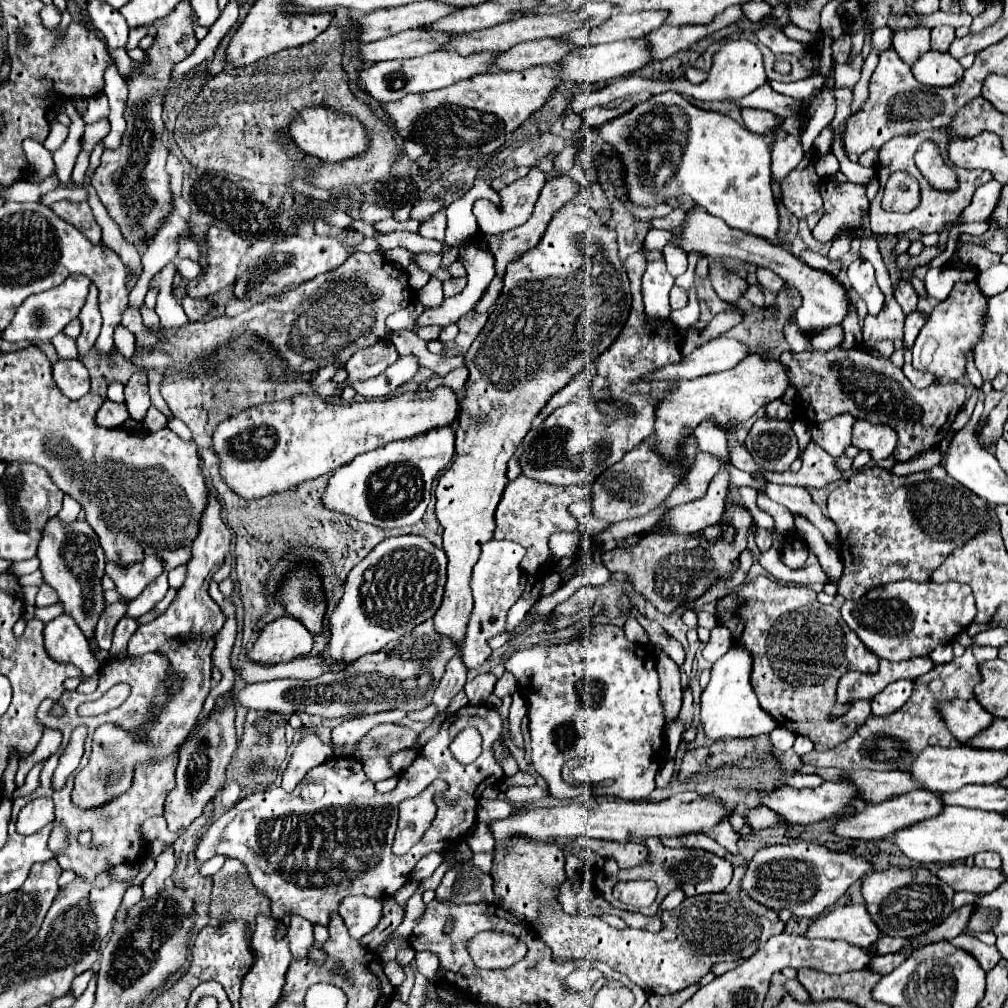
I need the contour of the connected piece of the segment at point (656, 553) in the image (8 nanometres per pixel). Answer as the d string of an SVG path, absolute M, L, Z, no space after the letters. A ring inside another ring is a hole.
M727 493L723 521L719 523L721 535L717 541L711 543L701 535L677 535L667 527L659 525L649 533L643 533L635 545L607 551L603 555L603 563L609 571L623 573L633 585L633 591L643 599L651 601L663 615L671 615L679 607L705 595L705 591L719 579L731 577L735 569L735 559L739 559L741 551L747 547L747 531L751 521L751 513L739 503L733 503ZM727 527L735 529L735 541L725 541L723 531Z

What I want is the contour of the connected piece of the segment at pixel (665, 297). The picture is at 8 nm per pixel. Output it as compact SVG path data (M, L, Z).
M641 241L639 253L647 259L647 271L643 275L643 303L645 315L651 321L669 319L669 289L673 287L673 277L667 273L663 251L661 249L647 249Z

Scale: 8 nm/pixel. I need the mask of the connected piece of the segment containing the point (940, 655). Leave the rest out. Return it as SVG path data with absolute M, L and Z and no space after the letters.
M948 643L947 645L938 646L931 653L929 653L929 657L933 659L933 663L935 663L935 665L941 665L941 663L949 663L949 661L953 659L952 644Z

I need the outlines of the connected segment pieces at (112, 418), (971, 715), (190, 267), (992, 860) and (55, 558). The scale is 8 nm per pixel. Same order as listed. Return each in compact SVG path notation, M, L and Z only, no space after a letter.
M106 399L96 414L97 425L107 428L121 426L128 419L130 415L126 405L109 399Z
M949 701L941 705L941 715L945 717L945 723L949 725L949 731L961 741L967 743L981 731L985 731L995 717L983 709L979 701Z
M179 259L175 261L177 263L177 271L185 277L185 279L193 279L197 277L197 273L201 271L201 265L197 261L191 261L191 259Z
M977 853L975 855L975 865L997 869L997 867L1001 867L1001 857L997 857L997 853Z
M55 515L45 523L37 557L41 561L39 569L43 571L43 579L57 591L65 613L77 621L87 637L91 637L97 625L97 617L101 615L101 609L105 609L101 587L101 577L105 575L105 553L101 551L97 533L89 527L87 521L75 519L71 523L63 523Z

